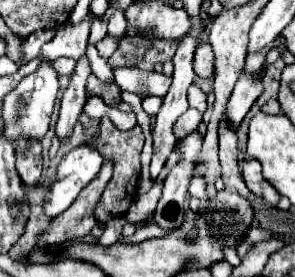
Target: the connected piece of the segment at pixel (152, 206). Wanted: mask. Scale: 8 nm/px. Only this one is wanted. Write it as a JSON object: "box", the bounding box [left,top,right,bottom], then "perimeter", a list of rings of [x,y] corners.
{"box":[126,183,162,223],"perimeter":[[[154,183],[154,187],[146,195],[136,197],[136,201],[130,205],[130,209],[126,213],[126,219],[130,223],[142,223],[142,221],[152,219],[152,215],[156,211],[156,203],[160,199],[160,191],[162,191],[162,183]]]}

